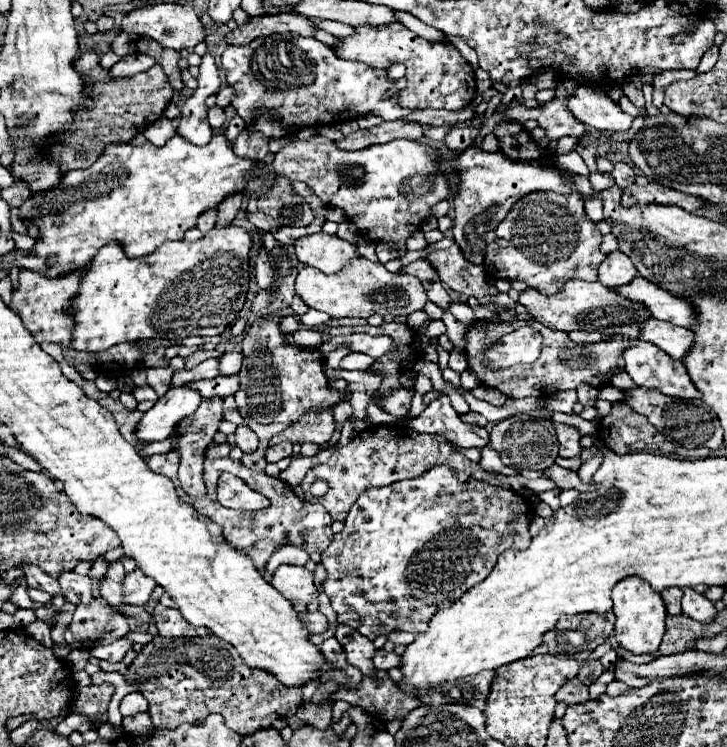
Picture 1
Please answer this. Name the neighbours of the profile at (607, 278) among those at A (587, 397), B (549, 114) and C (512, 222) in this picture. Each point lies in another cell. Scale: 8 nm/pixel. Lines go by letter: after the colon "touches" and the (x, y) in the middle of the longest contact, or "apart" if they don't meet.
A: apart
B: apart
C: touches (598, 268)

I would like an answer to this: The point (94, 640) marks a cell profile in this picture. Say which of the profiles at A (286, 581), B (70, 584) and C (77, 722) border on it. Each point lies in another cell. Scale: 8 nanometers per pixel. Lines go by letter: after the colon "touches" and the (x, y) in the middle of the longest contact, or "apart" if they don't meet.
A: apart
B: touches (87, 603)
C: apart

